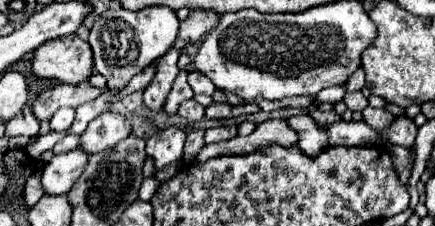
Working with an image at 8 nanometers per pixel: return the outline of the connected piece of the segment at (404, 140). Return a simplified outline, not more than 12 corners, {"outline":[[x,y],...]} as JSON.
{"outline":[[411,118],[393,120],[383,142],[411,148],[417,126]]}

